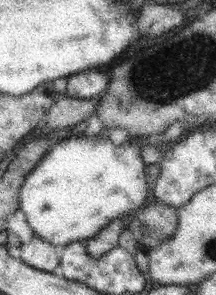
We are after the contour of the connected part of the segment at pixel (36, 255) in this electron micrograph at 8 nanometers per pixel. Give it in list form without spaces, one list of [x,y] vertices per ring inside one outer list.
[[[33,235],[29,243],[21,244],[19,258],[31,268],[57,273],[61,248]]]

